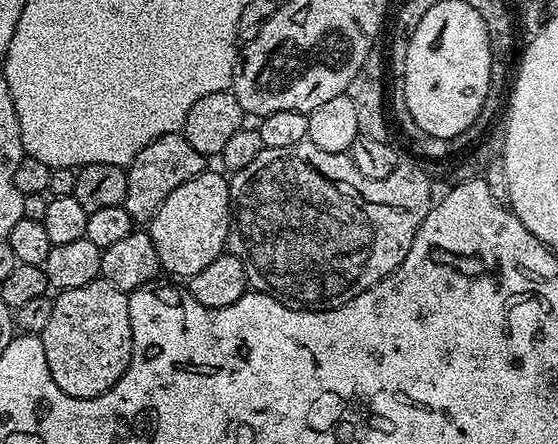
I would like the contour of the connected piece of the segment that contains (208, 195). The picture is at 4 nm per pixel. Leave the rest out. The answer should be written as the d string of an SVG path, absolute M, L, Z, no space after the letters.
M206 170L195 178L183 182L183 186L175 186L171 194L167 194L167 202L159 206L159 214L147 226L151 242L155 242L155 254L159 254L159 262L166 273L173 276L188 278L199 274L203 266L215 262L215 258L223 255L229 238L229 222L231 219L231 205L229 203L229 180L219 173Z

